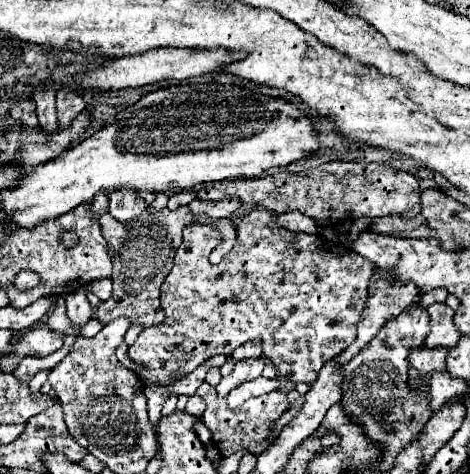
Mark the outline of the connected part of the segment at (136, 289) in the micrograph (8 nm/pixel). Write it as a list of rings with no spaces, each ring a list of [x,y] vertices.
[[[181,206],[177,210],[147,208],[141,216],[129,222],[119,222],[109,212],[99,218],[101,234],[107,240],[107,252],[113,262],[113,296],[101,302],[95,310],[95,316],[101,324],[107,324],[119,316],[131,318],[133,324],[143,326],[157,326],[165,320],[163,308],[159,304],[161,284],[171,272],[173,256],[183,240],[183,228],[195,220],[201,218],[193,216],[187,206]]]

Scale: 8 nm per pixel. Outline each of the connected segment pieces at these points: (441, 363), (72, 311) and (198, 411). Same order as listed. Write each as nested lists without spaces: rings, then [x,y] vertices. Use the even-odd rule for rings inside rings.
[[[419,346],[409,354],[409,364],[421,370],[423,374],[431,374],[435,370],[445,368],[445,358],[447,358],[447,348],[425,348]]]
[[[79,288],[71,294],[67,294],[67,316],[75,324],[85,324],[93,316],[93,308],[85,296],[87,288]]]
[[[191,396],[189,398],[189,402],[187,402],[187,408],[185,408],[185,412],[189,412],[191,416],[201,416],[203,414],[203,410],[205,410],[205,402],[203,402],[203,398],[201,396]]]

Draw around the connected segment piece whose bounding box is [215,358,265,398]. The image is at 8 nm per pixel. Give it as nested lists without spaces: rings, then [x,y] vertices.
[[[253,358],[253,360],[241,360],[241,362],[237,362],[237,366],[233,368],[233,372],[231,372],[229,376],[225,376],[225,378],[215,386],[219,398],[225,398],[225,396],[227,396],[233,388],[237,388],[239,384],[261,376],[263,366],[265,366],[265,360],[263,360],[263,358]]]

